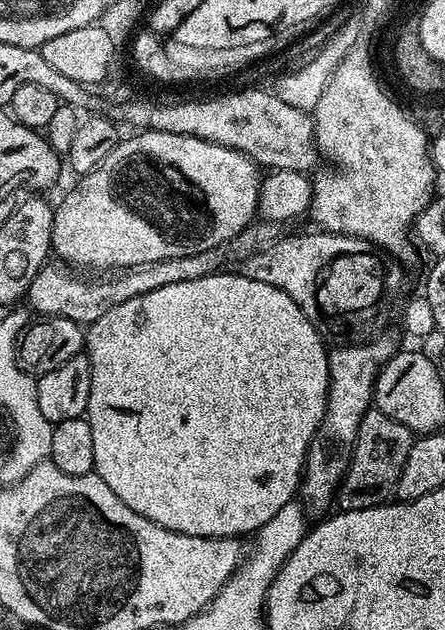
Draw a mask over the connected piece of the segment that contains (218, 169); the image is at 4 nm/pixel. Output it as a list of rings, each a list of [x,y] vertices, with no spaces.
[[[143,130],[141,133],[134,133],[131,139],[123,138],[116,149],[112,149],[112,153],[108,153],[108,157],[103,163],[95,169],[95,171],[89,171],[87,175],[81,176],[77,180],[78,188],[75,191],[70,191],[66,195],[66,200],[62,204],[57,204],[56,210],[54,212],[54,228],[52,229],[52,241],[50,246],[52,248],[53,254],[57,256],[61,262],[69,265],[74,269],[86,269],[82,267],[91,267],[91,272],[94,273],[106,273],[111,269],[121,269],[124,267],[131,267],[132,265],[148,265],[152,261],[168,261],[168,257],[188,257],[189,255],[195,255],[196,253],[204,253],[204,249],[212,249],[213,247],[220,247],[230,242],[230,240],[235,239],[245,227],[250,226],[251,223],[255,222],[258,212],[258,199],[260,190],[260,167],[249,155],[245,155],[243,151],[237,151],[236,149],[228,149],[224,145],[216,145],[212,141],[204,141],[200,137],[195,135],[181,135],[180,133],[164,133],[163,131],[147,131]]]

